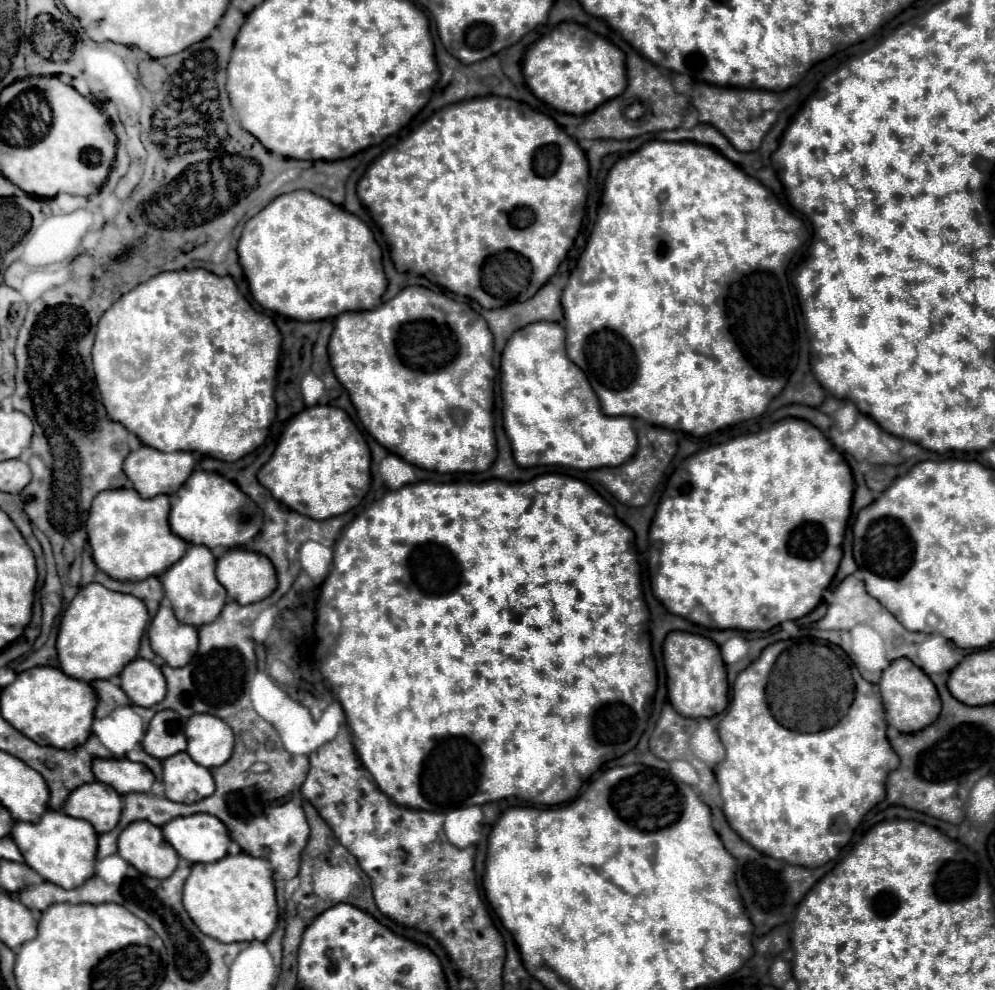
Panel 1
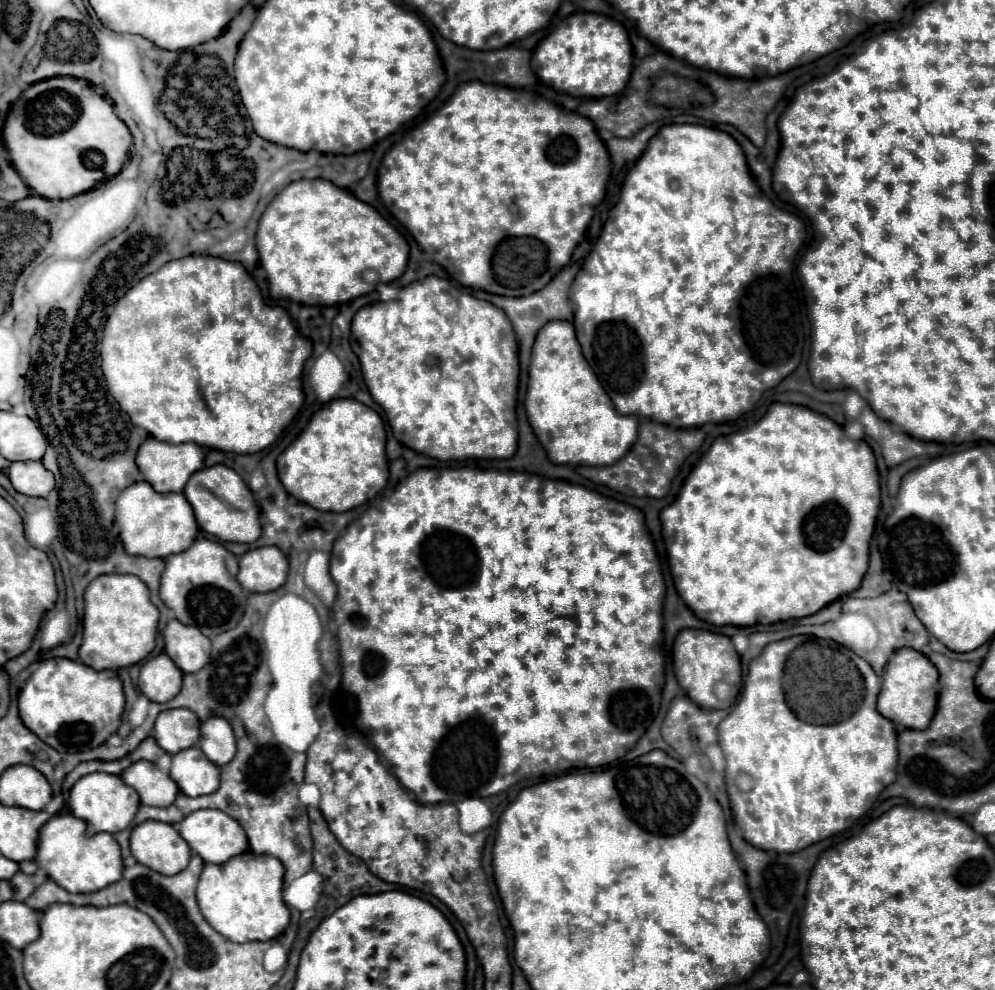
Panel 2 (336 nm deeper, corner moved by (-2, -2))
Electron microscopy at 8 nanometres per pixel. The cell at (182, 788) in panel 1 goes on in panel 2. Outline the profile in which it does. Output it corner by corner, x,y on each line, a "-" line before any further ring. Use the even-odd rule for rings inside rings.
197,746
173,754
171,758
173,766
169,776
175,780
175,784
185,796
197,798
213,794
219,788
219,766
207,762
207,758
203,758
203,752

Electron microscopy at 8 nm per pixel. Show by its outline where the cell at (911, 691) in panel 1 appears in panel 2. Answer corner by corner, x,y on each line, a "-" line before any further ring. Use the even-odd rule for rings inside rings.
897,650
885,666
883,688
877,700
877,710
891,722
911,730
925,730
937,706
937,668
917,650

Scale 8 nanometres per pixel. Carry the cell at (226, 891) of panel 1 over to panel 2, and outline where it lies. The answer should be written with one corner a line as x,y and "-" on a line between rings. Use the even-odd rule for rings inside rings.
243,852
225,864
205,864
197,884
197,904
205,920
233,942
273,940
289,924
289,908
283,902
283,864
275,856
257,856
253,852

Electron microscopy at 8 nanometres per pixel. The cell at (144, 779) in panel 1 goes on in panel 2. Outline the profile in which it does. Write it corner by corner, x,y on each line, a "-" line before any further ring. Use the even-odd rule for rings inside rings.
147,760
133,762
127,770
123,770
121,780
137,790
141,804
145,806
169,806
179,792
175,782

